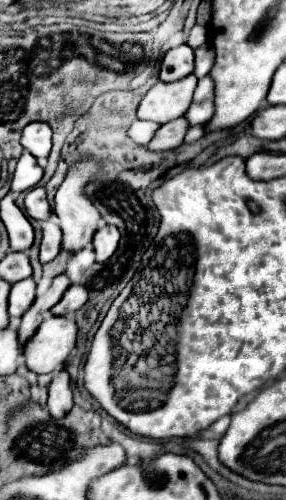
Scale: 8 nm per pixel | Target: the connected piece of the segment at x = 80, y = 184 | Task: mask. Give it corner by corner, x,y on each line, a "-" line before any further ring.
83,158
79,160
75,166
69,168
67,180
59,186
57,194
55,194
55,204
53,204
53,214
59,218
59,226
63,230
63,242
61,248
67,252
77,252
85,246
91,244
93,234
105,224
103,218
99,216
99,212
95,210
95,206
91,204
91,200
85,194
85,186
87,182
101,170
103,166
95,160
95,158

